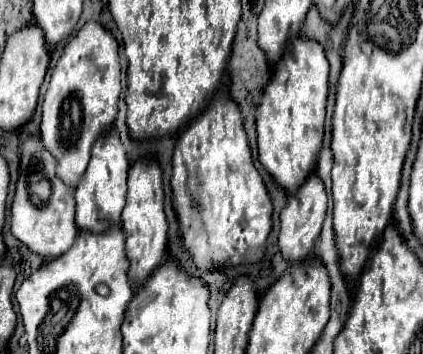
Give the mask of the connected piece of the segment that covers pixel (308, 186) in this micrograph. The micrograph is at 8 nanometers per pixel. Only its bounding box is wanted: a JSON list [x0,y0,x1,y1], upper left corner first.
[278,172,326,262]

